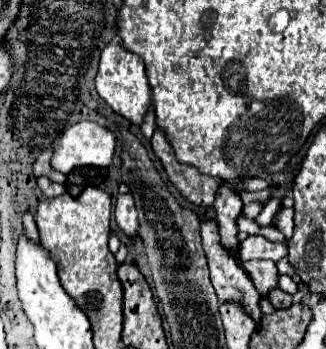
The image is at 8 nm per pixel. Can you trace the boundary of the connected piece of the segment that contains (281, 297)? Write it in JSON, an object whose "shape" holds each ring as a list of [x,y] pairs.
{"shape":[[[274,287],[268,293],[268,301],[274,305],[274,309],[282,309],[282,307],[290,307],[292,305],[292,295],[288,295],[282,289]]]}

